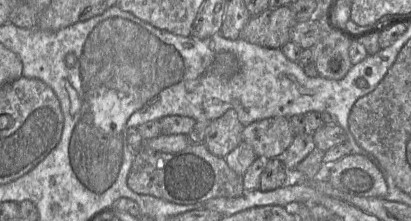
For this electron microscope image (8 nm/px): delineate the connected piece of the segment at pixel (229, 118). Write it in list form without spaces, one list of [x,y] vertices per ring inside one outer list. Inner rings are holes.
[[[229,109],[221,117],[210,122],[203,143],[209,152],[224,158],[243,141],[244,127],[237,112]]]

